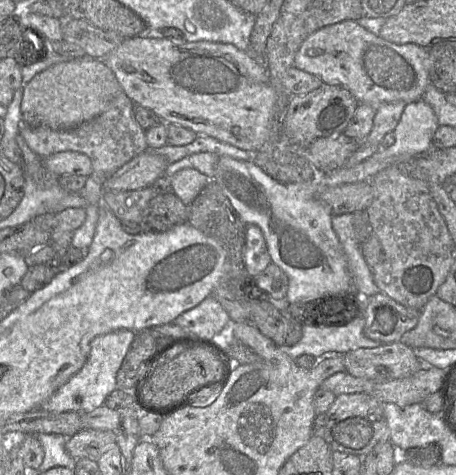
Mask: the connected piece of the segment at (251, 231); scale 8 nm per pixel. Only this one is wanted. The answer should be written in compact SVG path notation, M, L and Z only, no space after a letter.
M252 224L245 227L244 264L250 277L256 277L272 262L261 229Z

